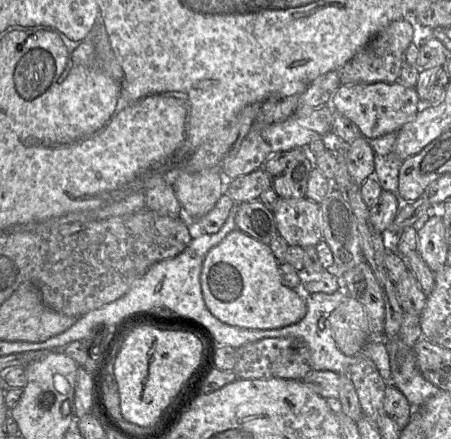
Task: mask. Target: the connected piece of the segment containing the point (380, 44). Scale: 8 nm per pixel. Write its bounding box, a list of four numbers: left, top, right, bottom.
[340,19,413,84]

